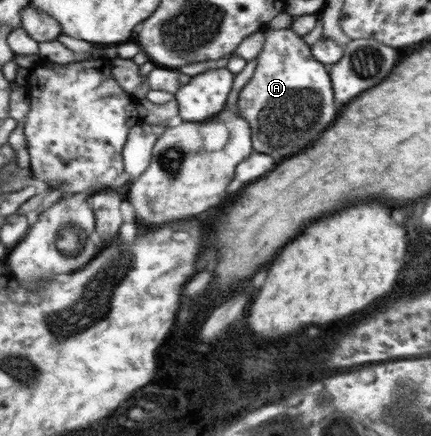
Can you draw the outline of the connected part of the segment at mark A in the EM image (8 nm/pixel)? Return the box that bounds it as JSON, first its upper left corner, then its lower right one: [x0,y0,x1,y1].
[237,28,336,163]

